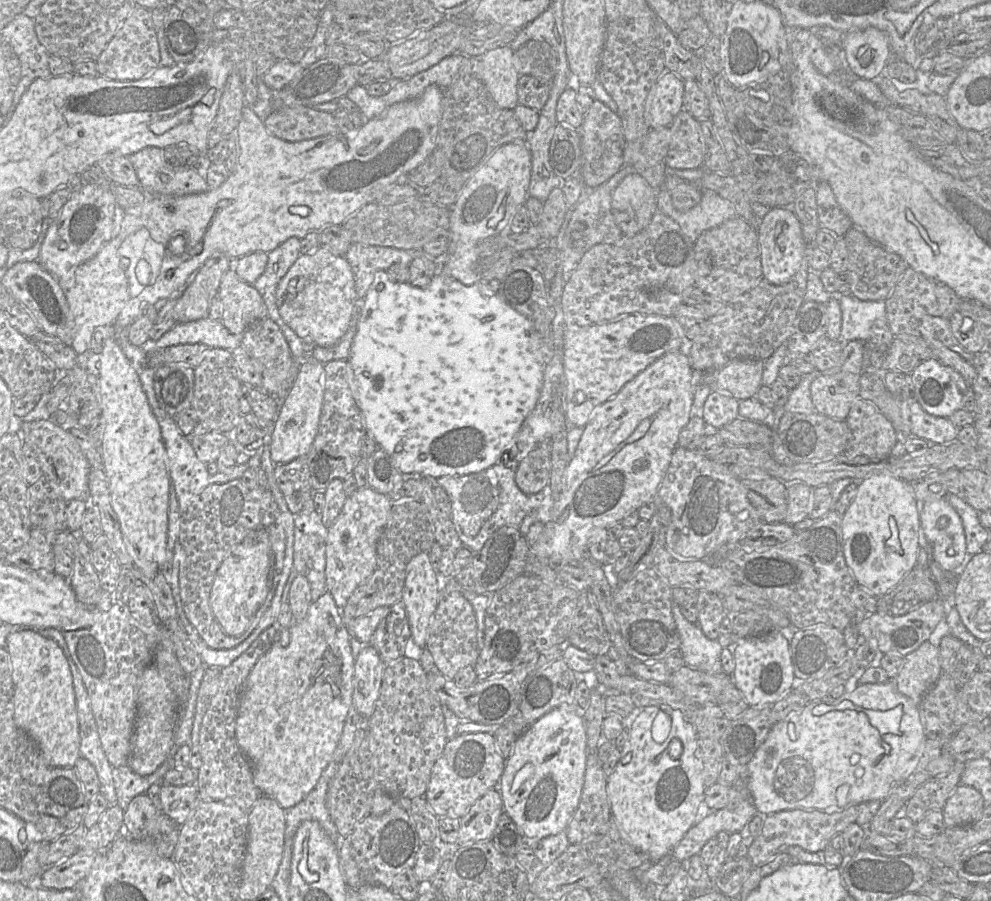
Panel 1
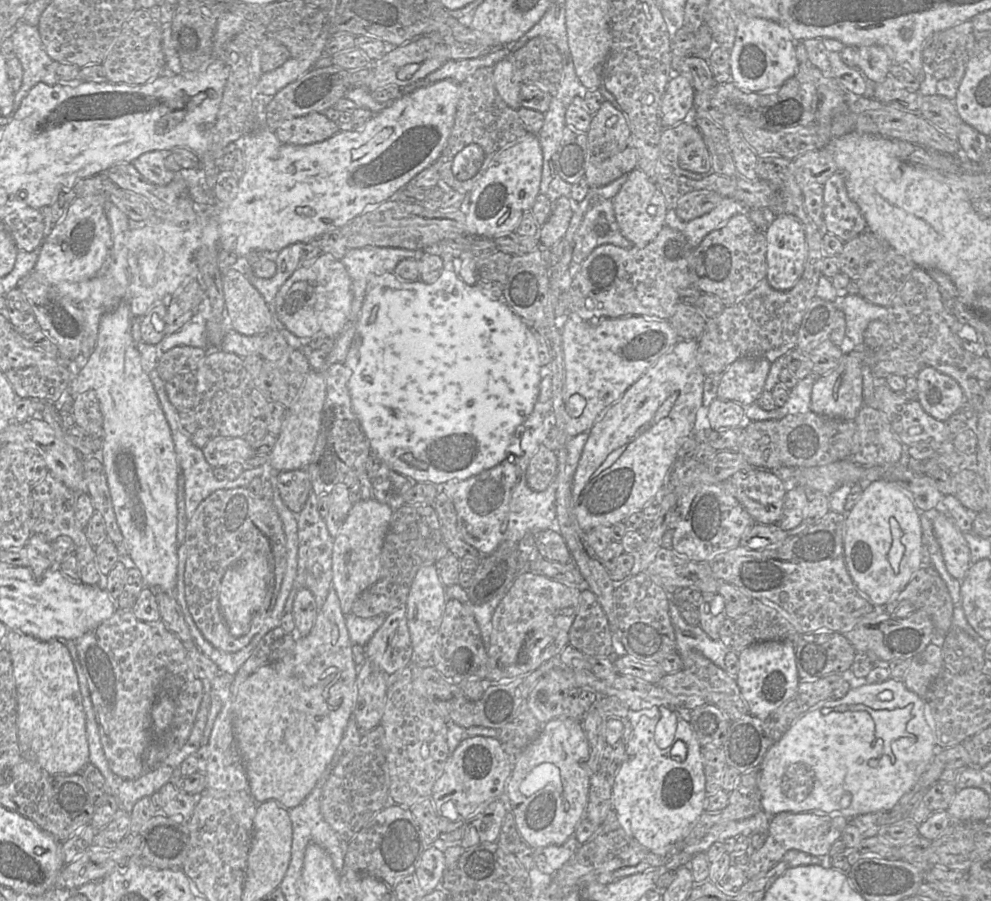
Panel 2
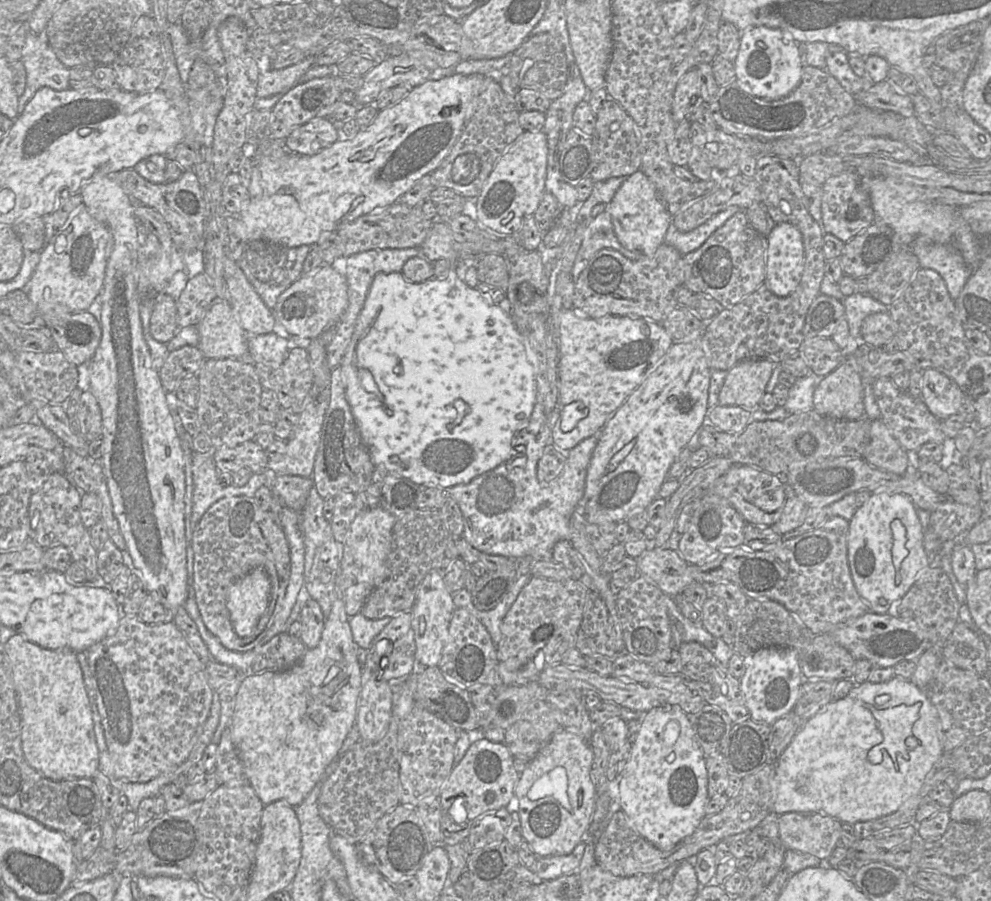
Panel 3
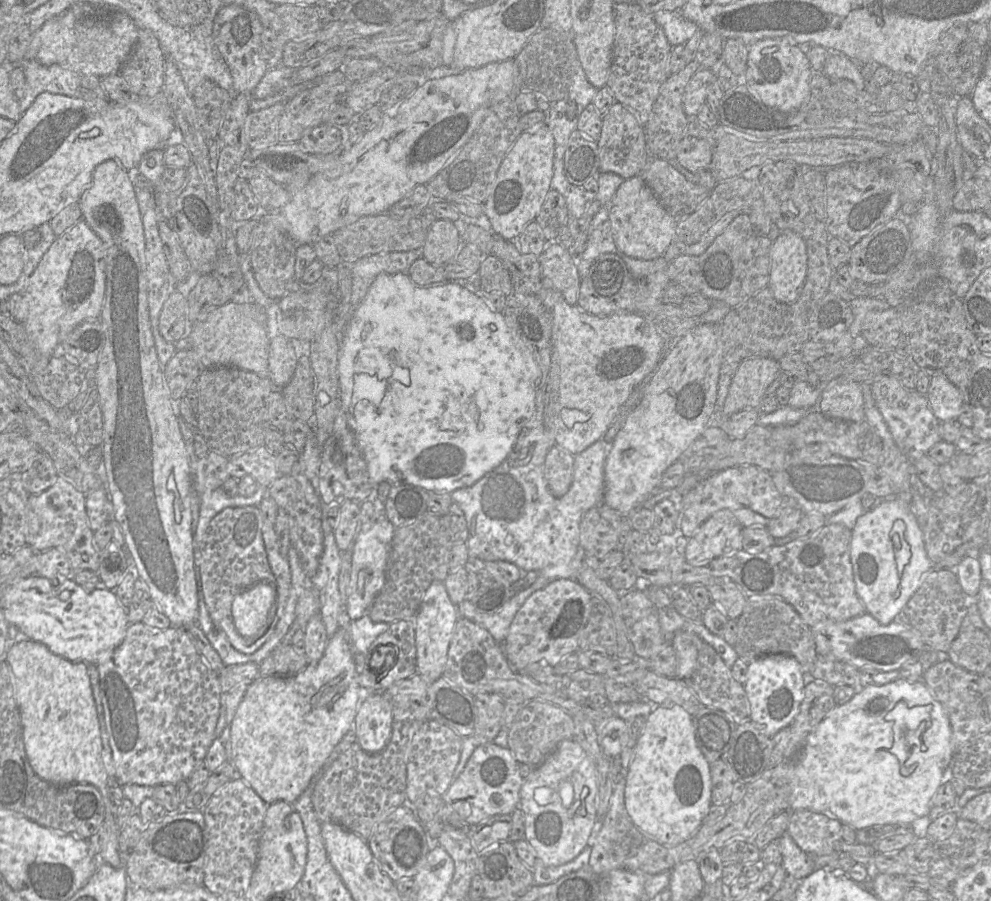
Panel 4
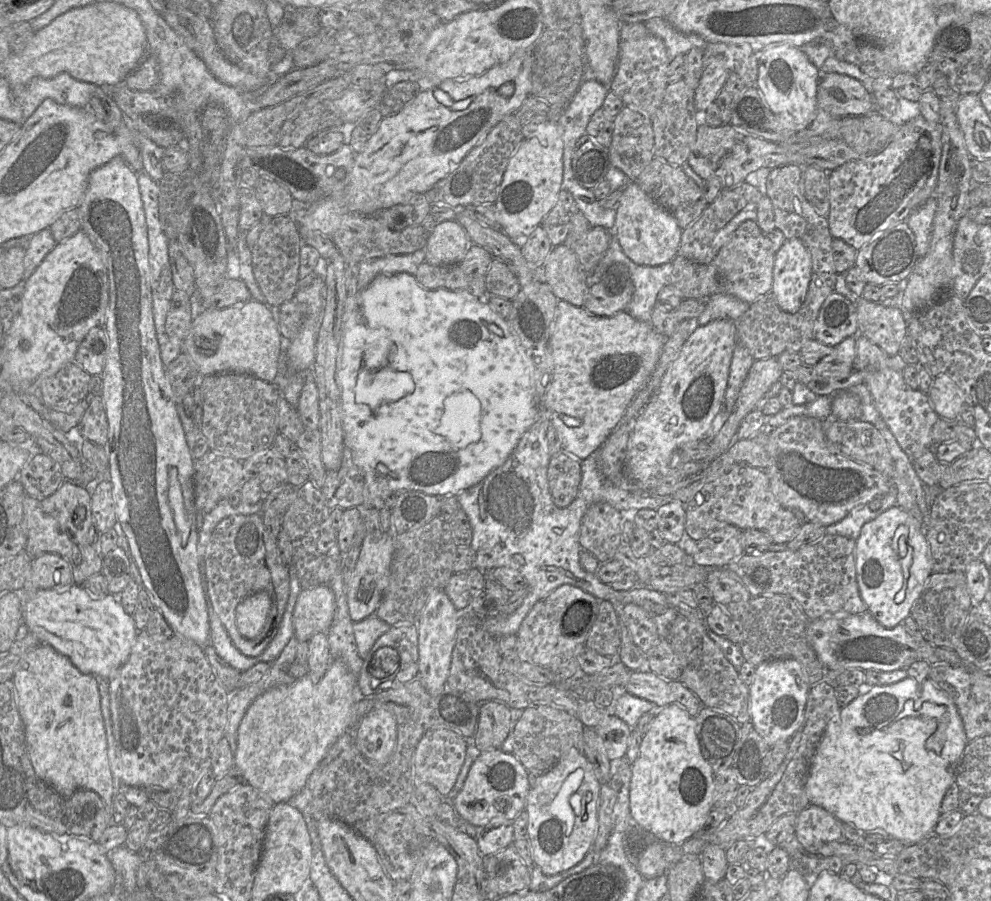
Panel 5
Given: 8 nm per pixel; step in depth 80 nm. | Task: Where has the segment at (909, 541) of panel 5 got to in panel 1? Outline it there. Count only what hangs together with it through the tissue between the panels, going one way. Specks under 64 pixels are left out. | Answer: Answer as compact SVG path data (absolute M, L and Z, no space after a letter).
M885 474L859 481L855 499L842 515L843 552L858 584L875 597L895 587L917 565L920 503L910 482Z

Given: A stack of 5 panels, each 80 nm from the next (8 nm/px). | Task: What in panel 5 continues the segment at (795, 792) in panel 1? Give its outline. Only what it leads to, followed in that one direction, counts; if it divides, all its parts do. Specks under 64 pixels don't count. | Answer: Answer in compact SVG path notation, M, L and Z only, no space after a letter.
M907 677L891 685L875 685L867 693L858 695L849 705L841 708L827 724L811 763L805 790L810 804L826 809L842 823L850 824L854 828L863 831L883 829L890 837L906 845L915 844L933 833L941 817L940 807L942 800L949 787L953 782L956 782L956 768L968 742L963 721L956 705L930 679L916 681L913 678Z

